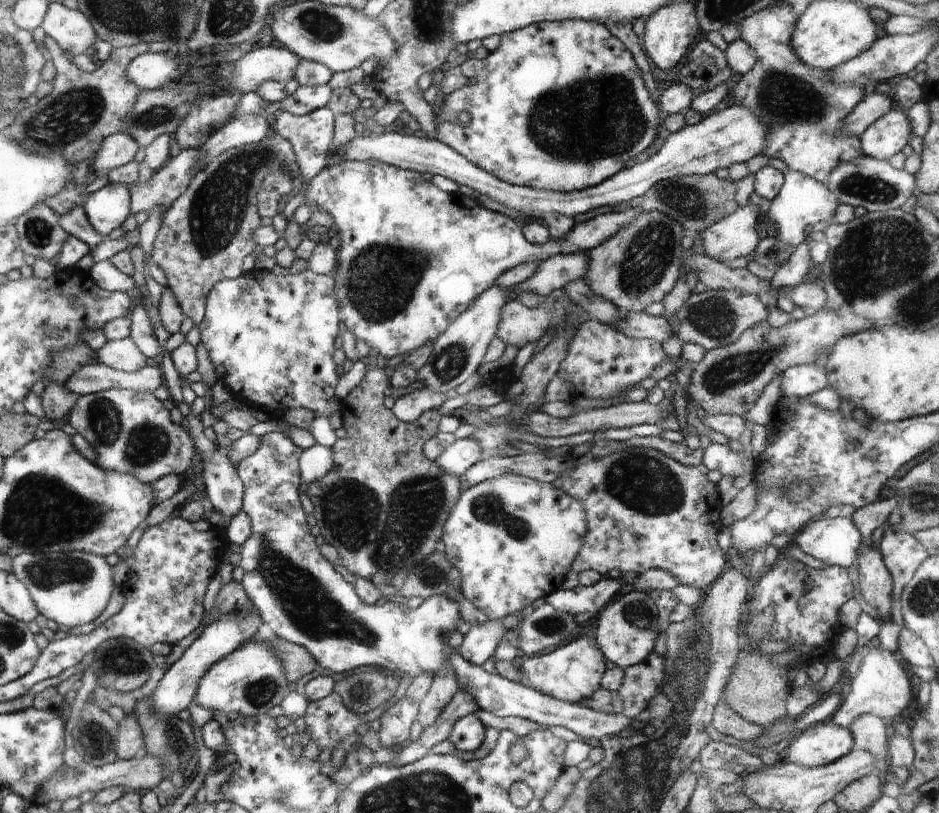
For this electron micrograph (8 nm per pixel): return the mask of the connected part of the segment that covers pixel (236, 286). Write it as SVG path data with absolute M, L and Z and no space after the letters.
M254 269L242 273L240 276L233 279L222 279L211 288L211 291L207 294L204 318L201 323L197 324L197 327L200 330L201 342L208 351L208 354L210 354L210 360L212 360L212 364L216 369L215 374L217 380L229 388L232 401L238 402L238 406L247 403L251 408L256 410L264 409L264 412L268 414L270 420L279 422L282 420L287 409L292 407L298 407L299 409L301 407L307 408L311 410L316 417L328 417L331 413L329 404L330 401L336 400L335 388L341 377L336 373L336 363L334 363L332 359L332 354L334 354L334 350L336 350L334 342L336 342L336 336L338 336L338 332L340 332L340 326L338 325L340 321L333 275L319 275L312 272L310 269L296 275L276 275L266 269Z

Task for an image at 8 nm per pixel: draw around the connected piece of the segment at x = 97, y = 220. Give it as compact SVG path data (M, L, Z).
M108 183L85 198L83 204L91 225L104 237L121 228L132 215L130 193L126 185Z

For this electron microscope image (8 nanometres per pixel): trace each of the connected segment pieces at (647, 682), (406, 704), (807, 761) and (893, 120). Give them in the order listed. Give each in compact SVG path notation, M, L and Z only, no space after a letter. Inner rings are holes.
M652 651L641 663L623 669L623 683L617 690L623 698L623 713L633 720L647 710L648 703L662 693L665 658Z
M405 694L394 706L388 708L379 718L381 727L378 733L381 746L392 749L404 740L409 740L410 726L417 720L418 711L418 703L412 702Z
M825 721L802 730L786 748L783 757L801 767L814 768L846 756L853 748L853 736L849 729Z
M892 108L859 136L861 152L873 159L888 160L909 144L912 136L907 112Z

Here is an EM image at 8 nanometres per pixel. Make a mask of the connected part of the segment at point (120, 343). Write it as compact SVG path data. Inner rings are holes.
M130 335L123 339L106 341L106 344L96 351L96 356L100 363L127 373L145 367L147 359Z

